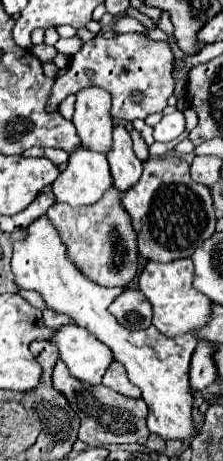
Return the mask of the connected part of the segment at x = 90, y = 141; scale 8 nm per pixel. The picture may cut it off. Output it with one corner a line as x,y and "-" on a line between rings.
89,88
77,94
73,124
85,148
107,154
113,146
113,118
109,118
109,94

